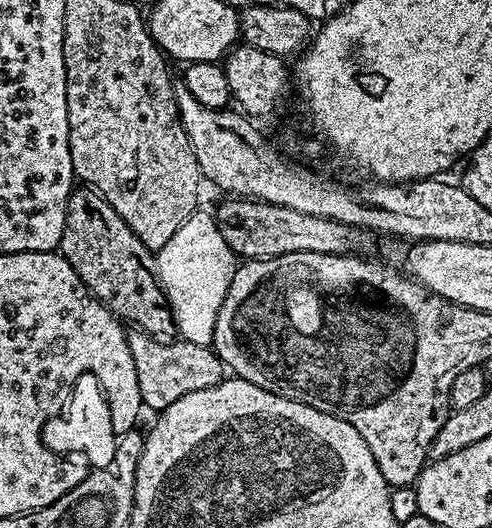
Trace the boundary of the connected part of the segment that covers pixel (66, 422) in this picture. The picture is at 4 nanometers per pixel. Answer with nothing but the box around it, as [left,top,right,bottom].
[42,373,118,469]

